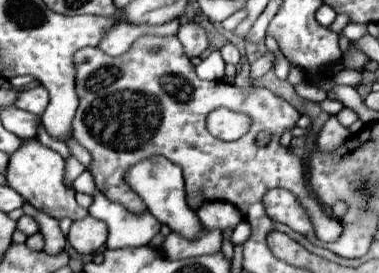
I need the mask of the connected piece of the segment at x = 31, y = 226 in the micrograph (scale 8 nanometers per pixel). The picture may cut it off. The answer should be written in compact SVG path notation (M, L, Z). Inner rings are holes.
M23 215L19 221L17 221L17 229L21 229L23 233L27 235L33 235L33 233L39 233L39 225L35 219L31 219L29 215Z

